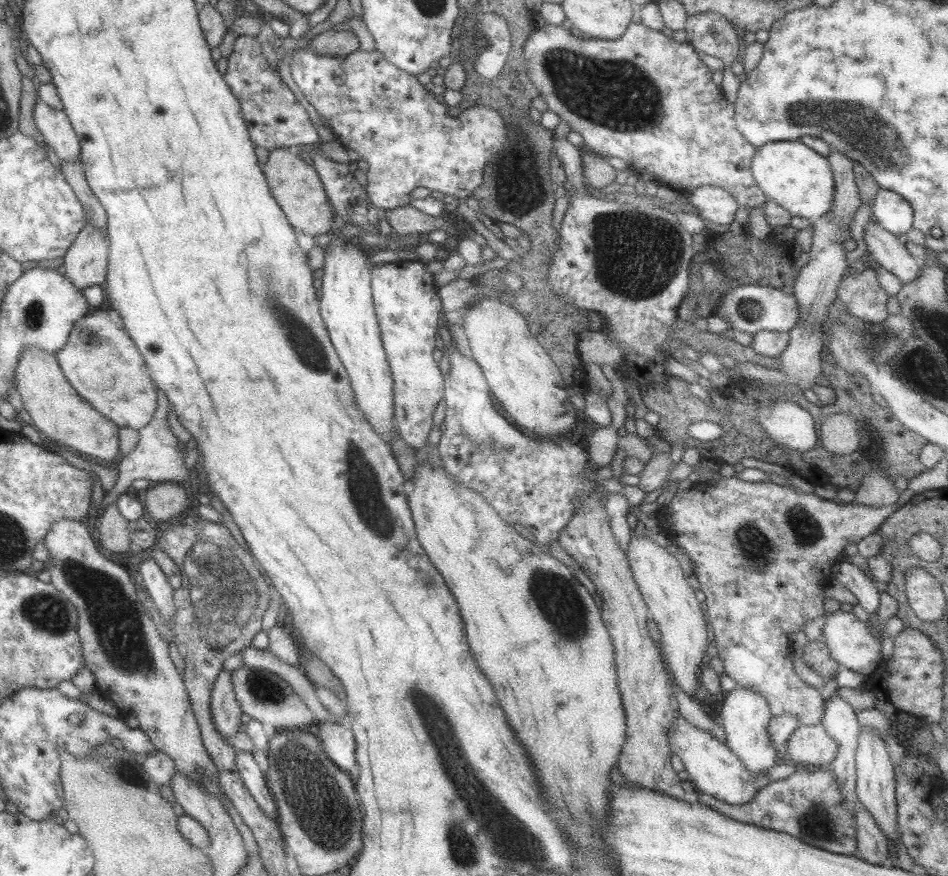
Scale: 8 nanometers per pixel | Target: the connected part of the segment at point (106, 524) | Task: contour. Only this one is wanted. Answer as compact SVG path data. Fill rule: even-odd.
M116 502L108 505L100 520L99 539L102 546L112 553L130 550L128 523L129 521L119 513Z

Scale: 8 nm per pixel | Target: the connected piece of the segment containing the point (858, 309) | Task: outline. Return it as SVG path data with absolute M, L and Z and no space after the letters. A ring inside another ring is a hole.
M871 264L860 274L848 270L845 275L838 285L836 298L842 300L849 313L856 318L883 323L889 315L887 302L890 297L880 288L877 266Z

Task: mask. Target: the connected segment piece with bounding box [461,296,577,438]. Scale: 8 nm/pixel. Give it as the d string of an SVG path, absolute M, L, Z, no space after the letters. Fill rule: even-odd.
M475 296L466 304L461 321L468 342L470 342L473 359L482 369L489 391L500 400L508 416L518 426L522 426L525 432L541 438L563 436L575 426L576 408L570 402L571 390L567 388L559 368L541 346L539 337L529 327L524 315L513 307L513 303L506 302L504 299Z

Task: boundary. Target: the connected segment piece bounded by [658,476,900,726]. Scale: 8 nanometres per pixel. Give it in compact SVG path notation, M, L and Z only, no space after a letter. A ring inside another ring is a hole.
M738 476L722 477L716 486L706 486L705 484L695 484L685 491L675 494L671 502L666 506L662 506L660 521L663 532L680 548L684 548L683 552L687 554L695 568L694 573L701 584L701 590L706 596L706 610L708 610L708 618L710 620L709 631L715 640L715 646L718 649L718 657L722 660L725 673L733 678L737 686L744 686L758 694L768 702L768 706L772 712L772 716L781 716L784 714L792 715L798 719L800 725L816 726L821 724L824 712L825 701L822 699L820 688L812 687L794 671L793 650L791 649L791 640L788 636L794 632L804 630L804 623L808 618L824 617L824 596L821 589L822 585L829 583L833 576L833 566L843 558L843 551L848 544L858 544L865 536L871 535L881 527L881 524L891 514L898 510L899 502L890 506L881 506L874 508L873 506L864 506L863 504L842 504L835 500L825 500L816 496L815 492L806 494L801 489L794 486L787 487L772 481L762 482L744 482ZM669 522L670 526L666 527L665 523Z

